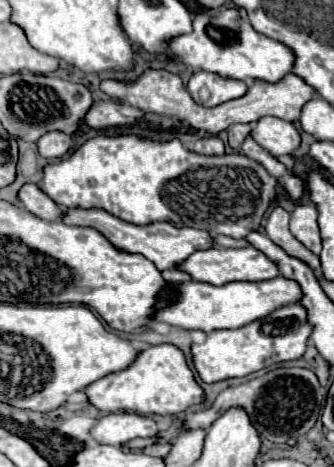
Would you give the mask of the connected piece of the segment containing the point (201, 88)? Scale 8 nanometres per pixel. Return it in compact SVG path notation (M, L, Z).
M198 70L192 74L192 78L188 82L188 90L190 90L190 96L198 104L212 108L222 102L244 96L248 86L240 80L226 80L226 78L220 78L218 74Z

